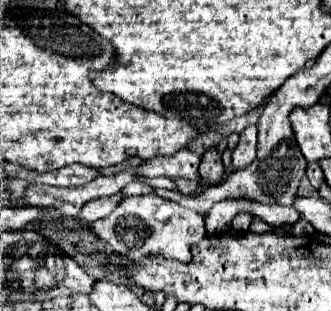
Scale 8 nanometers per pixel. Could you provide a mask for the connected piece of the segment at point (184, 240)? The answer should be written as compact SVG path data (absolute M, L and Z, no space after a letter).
M158 195L124 197L108 217L90 223L90 229L106 241L114 253L124 255L130 261L138 261L146 255L164 255L168 259L188 263L192 259L190 247L206 235L204 217L200 213L184 209Z

